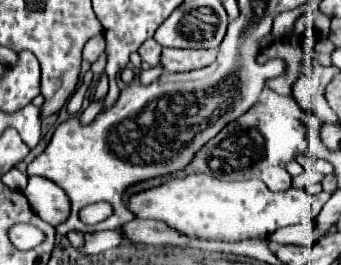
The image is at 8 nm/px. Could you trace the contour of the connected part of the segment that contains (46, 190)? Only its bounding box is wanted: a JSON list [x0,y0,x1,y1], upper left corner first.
[24,177,70,227]

